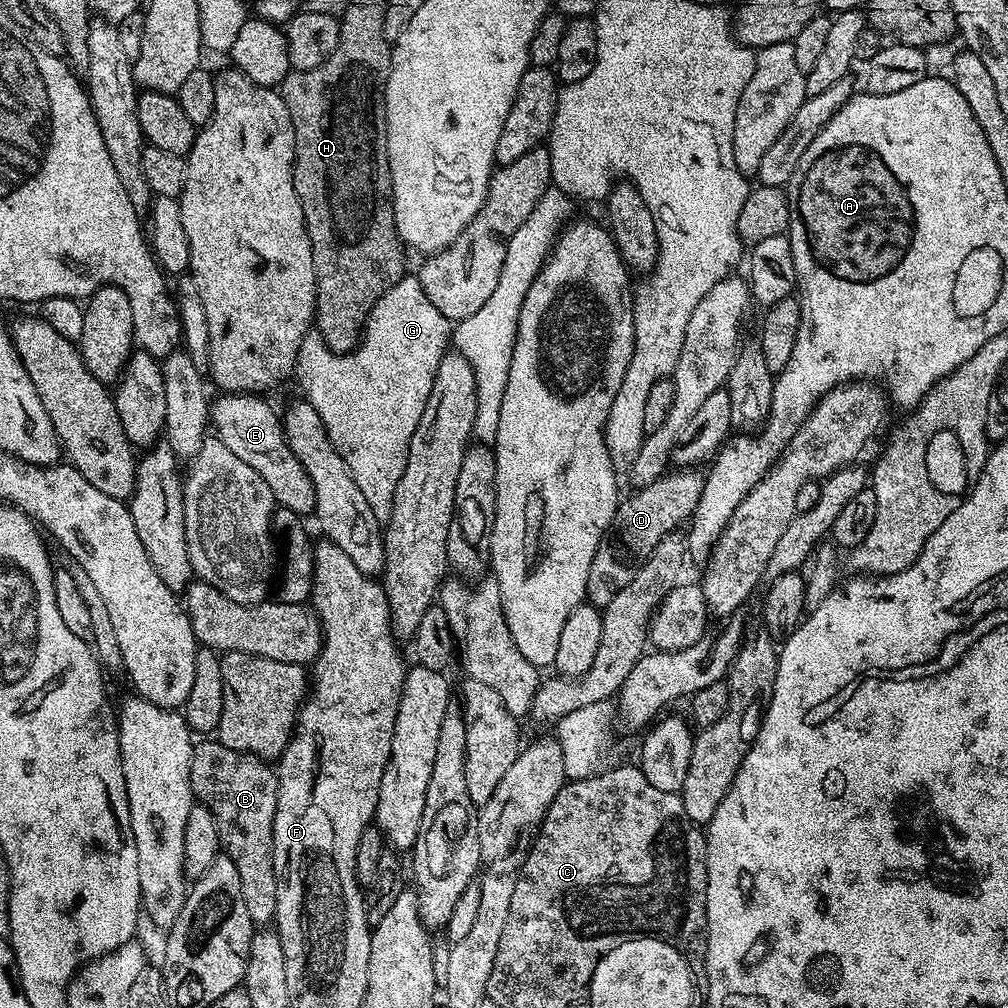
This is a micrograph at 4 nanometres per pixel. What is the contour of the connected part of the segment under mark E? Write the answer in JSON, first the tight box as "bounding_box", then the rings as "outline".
{"bounding_box":[210,392,316,518],"outline":[[[225,392],[217,397],[210,404],[210,424],[215,439],[222,441],[237,458],[242,458],[246,466],[258,473],[258,478],[270,486],[270,494],[279,507],[294,510],[302,518],[311,517],[316,511],[314,486],[306,470],[302,470],[298,458],[294,458],[294,450],[290,450],[286,442],[284,425],[278,412],[260,394]]]}

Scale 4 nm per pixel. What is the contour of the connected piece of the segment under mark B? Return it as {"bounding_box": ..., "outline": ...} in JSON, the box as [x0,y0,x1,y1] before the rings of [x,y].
{"bounding_box":[190,738,278,926],"outline":[[[204,738],[192,750],[190,762],[190,786],[192,795],[199,803],[205,804],[214,814],[214,822],[218,826],[220,846],[223,855],[234,862],[238,870],[238,878],[242,882],[242,902],[246,902],[246,910],[250,914],[253,925],[264,926],[276,914],[278,898],[278,882],[274,878],[274,858],[272,857],[272,831],[274,830],[274,814],[278,802],[278,772],[269,761],[263,760],[249,752],[230,750],[216,738]]]}

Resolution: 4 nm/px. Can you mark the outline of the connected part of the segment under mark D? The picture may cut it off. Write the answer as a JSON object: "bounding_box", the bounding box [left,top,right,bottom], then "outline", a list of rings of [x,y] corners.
{"bounding_box":[586,468,705,609],"outline":[[[696,468],[683,470],[669,470],[663,476],[659,476],[650,486],[637,488],[631,494],[619,501],[616,505],[616,519],[612,521],[611,528],[604,541],[594,550],[594,562],[590,562],[590,578],[586,578],[586,600],[595,608],[604,609],[606,605],[615,598],[618,590],[626,586],[638,574],[638,570],[654,554],[654,546],[662,542],[666,534],[677,531],[685,522],[691,521],[694,510],[698,506],[698,498],[702,498],[702,486],[704,485],[705,473]]]}

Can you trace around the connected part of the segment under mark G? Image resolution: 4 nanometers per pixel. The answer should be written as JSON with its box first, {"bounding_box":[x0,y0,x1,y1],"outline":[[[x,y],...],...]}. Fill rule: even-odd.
{"bounding_box":[298,274,453,526],"outline":[[[405,274],[389,292],[382,294],[382,298],[378,298],[374,310],[368,316],[368,325],[364,327],[360,345],[353,352],[332,352],[326,346],[326,342],[320,336],[320,333],[315,330],[308,332],[306,338],[302,338],[298,361],[300,388],[304,391],[301,393],[312,403],[314,410],[318,410],[318,414],[326,426],[326,434],[330,434],[330,442],[334,442],[334,450],[338,450],[338,454],[342,454],[342,462],[346,462],[346,470],[350,470],[350,478],[354,478],[358,490],[362,490],[370,510],[374,510],[374,518],[378,518],[381,526],[387,524],[390,518],[390,510],[394,510],[394,490],[398,490],[398,478],[402,478],[402,470],[406,470],[410,438],[414,438],[414,430],[418,430],[418,418],[422,418],[422,410],[426,410],[426,398],[430,398],[430,386],[434,386],[434,374],[438,374],[438,362],[442,362],[444,353],[449,351],[453,336],[453,321],[447,320],[442,314],[438,314],[434,302],[430,302],[430,298],[426,298],[426,290],[422,290],[419,275]]]}

